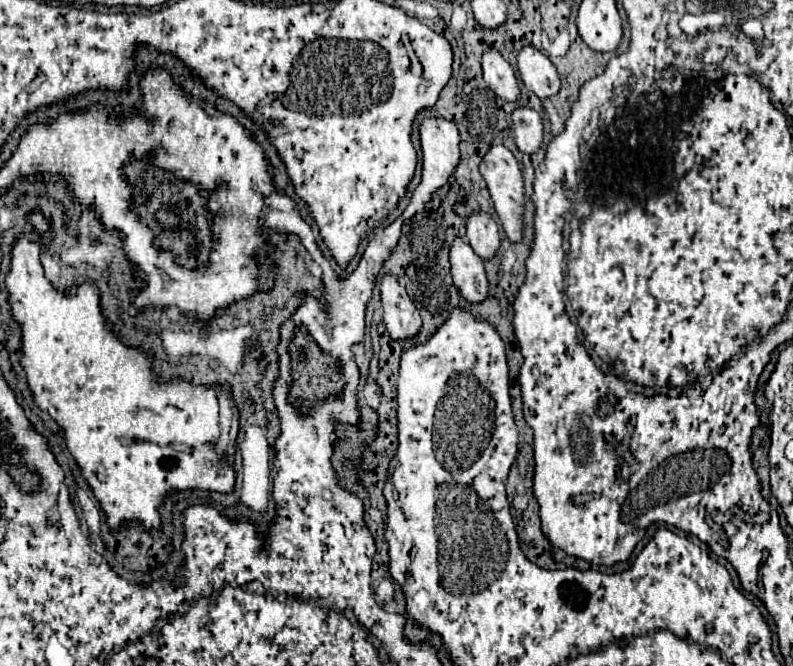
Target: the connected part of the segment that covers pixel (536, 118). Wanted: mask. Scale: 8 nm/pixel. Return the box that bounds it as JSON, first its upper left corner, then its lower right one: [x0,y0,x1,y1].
[511,107,543,155]

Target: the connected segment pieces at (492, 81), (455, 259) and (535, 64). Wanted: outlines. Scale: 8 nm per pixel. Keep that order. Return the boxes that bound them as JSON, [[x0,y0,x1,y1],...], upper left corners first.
[[481,49,519,101],[449,235,489,303],[517,45,561,99]]

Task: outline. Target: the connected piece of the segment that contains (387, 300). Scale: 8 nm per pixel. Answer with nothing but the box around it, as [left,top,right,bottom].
[381,273,421,339]

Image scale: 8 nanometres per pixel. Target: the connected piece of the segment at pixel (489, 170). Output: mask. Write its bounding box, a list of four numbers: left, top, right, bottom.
[479,145,523,241]

